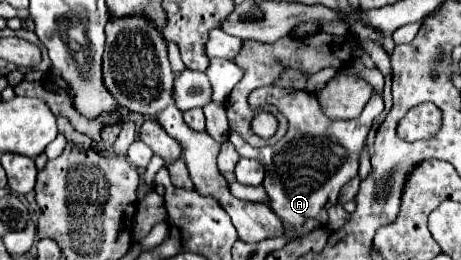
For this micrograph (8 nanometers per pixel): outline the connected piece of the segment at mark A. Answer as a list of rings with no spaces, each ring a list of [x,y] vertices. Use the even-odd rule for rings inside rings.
[[[259,87],[249,95],[251,107],[261,103],[273,103],[289,119],[289,131],[273,147],[253,149],[239,135],[231,135],[229,141],[237,153],[257,157],[265,165],[263,187],[269,195],[269,207],[281,217],[285,225],[297,229],[297,235],[309,233],[311,229],[327,225],[327,209],[337,203],[337,195],[345,183],[357,175],[359,155],[365,149],[365,139],[373,119],[383,111],[383,97],[373,91],[371,99],[363,107],[361,115],[349,121],[327,119],[317,103],[317,97],[307,91],[283,91],[283,87]],[[241,147],[247,149],[241,153]]]

